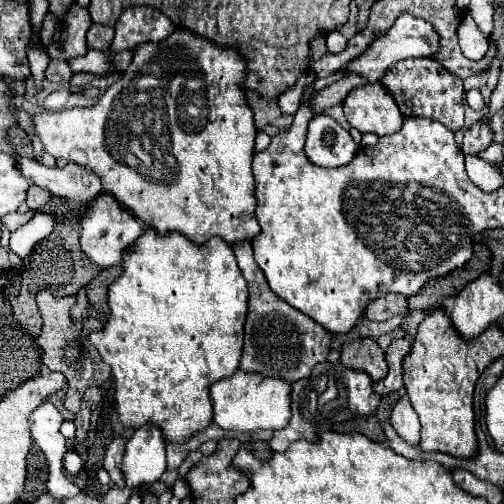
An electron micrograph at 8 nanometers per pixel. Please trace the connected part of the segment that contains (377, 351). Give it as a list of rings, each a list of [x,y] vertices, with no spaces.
[[[356,339],[342,347],[340,361],[348,369],[364,371],[372,377],[372,381],[382,381],[388,373],[388,365],[384,359],[384,351],[378,347],[374,339]]]

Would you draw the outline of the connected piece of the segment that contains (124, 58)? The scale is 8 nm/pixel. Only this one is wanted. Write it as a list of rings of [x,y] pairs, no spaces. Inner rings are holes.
[[[120,51],[120,53],[116,53],[116,57],[114,57],[114,65],[116,65],[116,71],[124,73],[124,71],[128,69],[128,65],[130,65],[132,57],[134,57],[134,51]]]

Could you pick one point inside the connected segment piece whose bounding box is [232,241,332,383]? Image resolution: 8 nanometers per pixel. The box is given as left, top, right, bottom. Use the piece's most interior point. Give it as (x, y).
(279, 341)

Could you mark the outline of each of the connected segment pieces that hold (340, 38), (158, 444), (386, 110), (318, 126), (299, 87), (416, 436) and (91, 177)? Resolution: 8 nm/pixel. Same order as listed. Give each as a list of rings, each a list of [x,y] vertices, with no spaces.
[[[334,31],[334,33],[327,35],[326,46],[329,53],[344,51],[346,49],[346,43],[348,43],[348,39],[340,31]]]
[[[140,427],[126,443],[122,473],[128,487],[150,485],[166,471],[166,443],[156,427]]]
[[[366,83],[352,89],[342,107],[348,123],[360,133],[376,133],[378,137],[392,135],[404,121],[394,97],[382,83]]]
[[[316,115],[308,123],[308,137],[304,145],[306,157],[320,167],[340,167],[354,159],[358,145],[350,133],[342,129],[332,117]]]
[[[310,71],[308,75],[302,75],[292,89],[288,89],[284,95],[278,97],[278,107],[280,107],[280,111],[282,111],[284,115],[294,115],[294,113],[298,111],[300,99],[302,99],[302,93],[304,93],[304,87],[306,87],[308,83],[312,83],[314,79],[316,79],[316,77],[314,77],[312,71]]]
[[[400,399],[394,409],[392,409],[392,417],[390,417],[392,427],[396,429],[396,433],[412,447],[418,447],[420,443],[420,421],[418,415],[414,413],[412,405],[408,399]]]
[[[20,157],[20,171],[38,187],[48,189],[52,195],[68,201],[72,209],[84,209],[96,195],[102,193],[100,177],[82,165],[68,163],[66,167],[44,167],[34,159]]]

